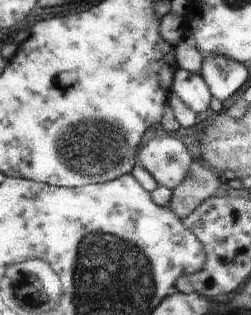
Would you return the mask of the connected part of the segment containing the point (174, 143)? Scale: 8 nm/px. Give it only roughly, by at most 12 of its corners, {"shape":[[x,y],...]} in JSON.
{"shape":[[170,135],[149,138],[138,157],[158,186],[187,180],[189,150]]}

